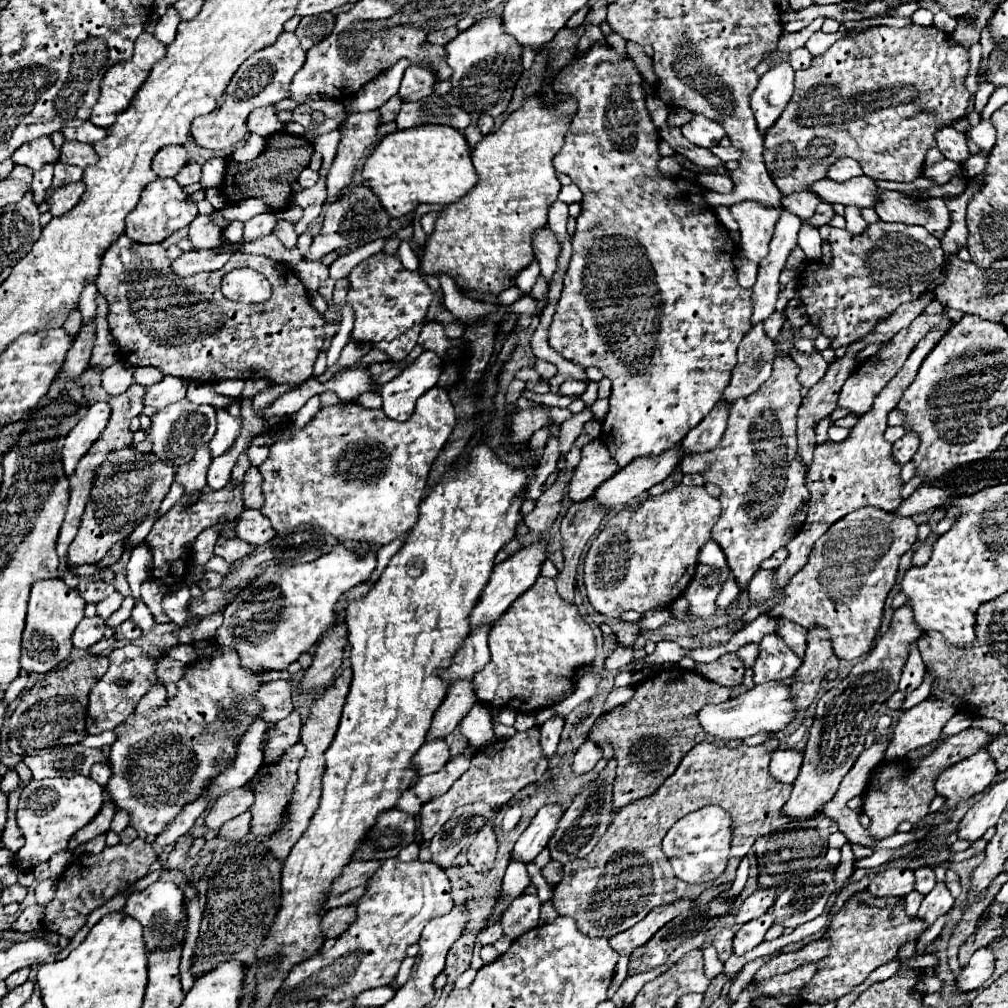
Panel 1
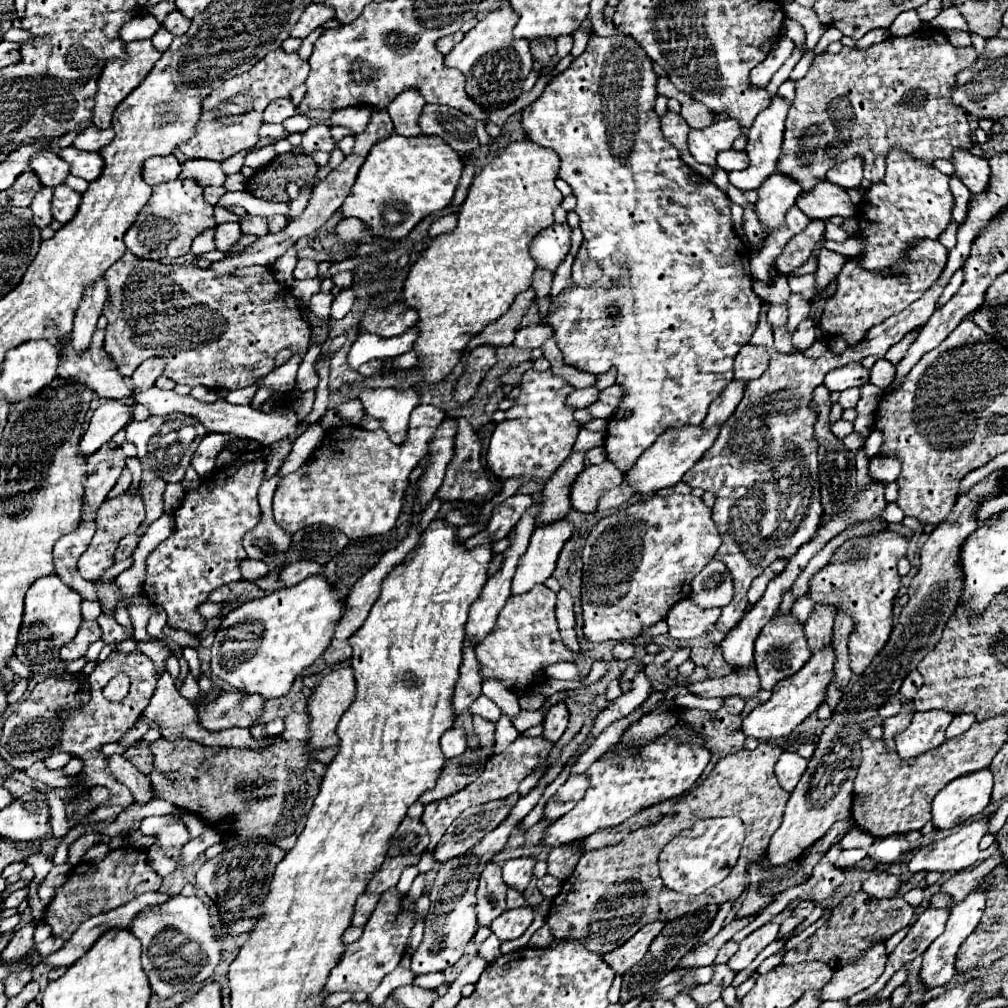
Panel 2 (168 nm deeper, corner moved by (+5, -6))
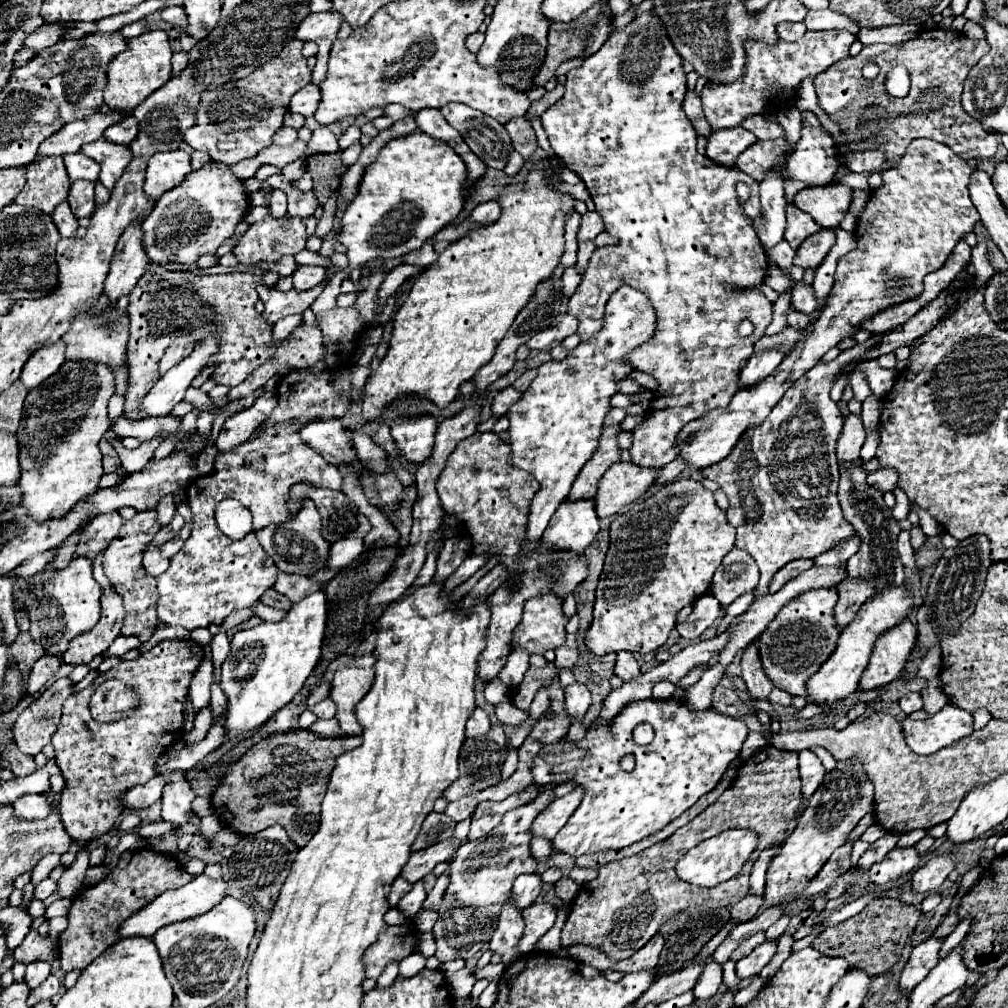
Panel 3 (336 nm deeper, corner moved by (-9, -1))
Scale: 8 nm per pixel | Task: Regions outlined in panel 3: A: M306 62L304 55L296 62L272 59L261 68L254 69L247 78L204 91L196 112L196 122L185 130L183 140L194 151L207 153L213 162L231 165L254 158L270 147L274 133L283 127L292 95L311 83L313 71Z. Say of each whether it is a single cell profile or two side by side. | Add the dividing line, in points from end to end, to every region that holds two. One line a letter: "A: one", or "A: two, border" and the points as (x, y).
A: one

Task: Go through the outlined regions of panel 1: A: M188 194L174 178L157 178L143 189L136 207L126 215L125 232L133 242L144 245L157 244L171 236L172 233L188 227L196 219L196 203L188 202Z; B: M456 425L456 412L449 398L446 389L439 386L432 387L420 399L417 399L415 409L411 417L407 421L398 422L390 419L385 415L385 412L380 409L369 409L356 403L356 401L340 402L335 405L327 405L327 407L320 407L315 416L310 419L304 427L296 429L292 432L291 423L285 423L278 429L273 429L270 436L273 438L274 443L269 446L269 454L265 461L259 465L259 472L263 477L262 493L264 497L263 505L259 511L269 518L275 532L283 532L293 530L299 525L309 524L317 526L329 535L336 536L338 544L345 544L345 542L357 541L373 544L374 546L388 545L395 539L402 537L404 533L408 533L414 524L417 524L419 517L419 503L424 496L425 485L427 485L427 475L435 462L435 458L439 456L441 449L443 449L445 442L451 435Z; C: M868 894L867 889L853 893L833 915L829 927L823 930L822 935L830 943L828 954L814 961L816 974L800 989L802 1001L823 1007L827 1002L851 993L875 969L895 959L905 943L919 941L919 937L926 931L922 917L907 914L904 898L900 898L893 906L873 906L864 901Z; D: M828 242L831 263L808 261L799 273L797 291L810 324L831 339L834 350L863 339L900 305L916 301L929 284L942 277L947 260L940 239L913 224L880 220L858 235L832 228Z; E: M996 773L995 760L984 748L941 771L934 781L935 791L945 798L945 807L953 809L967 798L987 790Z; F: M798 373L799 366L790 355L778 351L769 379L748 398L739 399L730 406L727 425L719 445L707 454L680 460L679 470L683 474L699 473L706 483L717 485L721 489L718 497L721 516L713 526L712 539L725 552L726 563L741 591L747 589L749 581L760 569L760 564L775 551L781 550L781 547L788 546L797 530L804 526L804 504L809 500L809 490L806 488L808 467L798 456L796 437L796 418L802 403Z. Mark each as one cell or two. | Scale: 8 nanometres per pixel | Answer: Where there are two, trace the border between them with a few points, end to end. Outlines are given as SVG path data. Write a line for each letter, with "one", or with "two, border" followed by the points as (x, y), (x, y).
A: one
B: one
C: one
D: one
E: one
F: one

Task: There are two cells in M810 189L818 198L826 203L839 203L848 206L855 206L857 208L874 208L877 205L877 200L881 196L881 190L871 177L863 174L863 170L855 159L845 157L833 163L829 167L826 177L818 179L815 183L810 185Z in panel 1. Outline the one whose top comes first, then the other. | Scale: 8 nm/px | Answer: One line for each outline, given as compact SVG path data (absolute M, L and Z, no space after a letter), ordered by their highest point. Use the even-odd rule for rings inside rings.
M845 157L844 159L839 159L839 161L833 163L833 165L829 167L826 176L828 179L840 183L848 181L848 179L853 177L858 177L859 175L864 175L859 163L857 163L855 159Z
M865 174L840 183L826 176L812 183L810 189L826 203L839 203L857 208L874 208L882 193L875 181Z

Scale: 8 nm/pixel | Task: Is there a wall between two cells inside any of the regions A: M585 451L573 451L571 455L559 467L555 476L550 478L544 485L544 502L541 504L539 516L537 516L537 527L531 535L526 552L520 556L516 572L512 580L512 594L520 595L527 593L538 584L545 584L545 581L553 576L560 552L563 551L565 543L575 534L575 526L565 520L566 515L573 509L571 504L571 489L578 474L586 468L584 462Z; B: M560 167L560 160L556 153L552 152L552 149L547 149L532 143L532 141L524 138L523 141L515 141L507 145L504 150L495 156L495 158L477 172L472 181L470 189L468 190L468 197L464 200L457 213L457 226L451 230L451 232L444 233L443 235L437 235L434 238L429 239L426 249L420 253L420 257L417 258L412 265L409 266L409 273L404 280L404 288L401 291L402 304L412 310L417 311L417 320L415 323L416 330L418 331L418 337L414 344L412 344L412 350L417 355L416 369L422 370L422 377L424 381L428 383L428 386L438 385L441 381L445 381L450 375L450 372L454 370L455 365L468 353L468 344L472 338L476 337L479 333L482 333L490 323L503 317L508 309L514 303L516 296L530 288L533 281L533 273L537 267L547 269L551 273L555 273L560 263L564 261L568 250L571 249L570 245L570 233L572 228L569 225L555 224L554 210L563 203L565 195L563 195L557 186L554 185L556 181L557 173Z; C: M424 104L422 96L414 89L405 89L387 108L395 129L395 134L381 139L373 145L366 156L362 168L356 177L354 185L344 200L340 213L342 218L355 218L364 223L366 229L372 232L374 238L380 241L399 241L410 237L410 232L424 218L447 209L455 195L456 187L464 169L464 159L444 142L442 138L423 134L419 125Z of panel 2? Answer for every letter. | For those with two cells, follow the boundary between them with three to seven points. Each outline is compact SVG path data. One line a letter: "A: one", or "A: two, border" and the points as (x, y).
A: two, border (564, 519), (559, 518), (553, 522), (537, 525)
B: two, border (554, 224), (544, 228), (529, 244), (530, 256), (537, 266)
C: two, border (395, 134), (403, 136), (423, 134)

